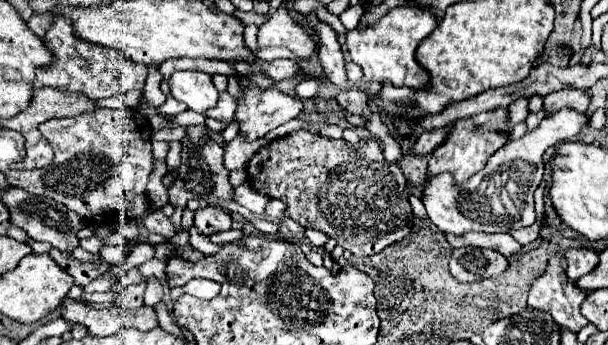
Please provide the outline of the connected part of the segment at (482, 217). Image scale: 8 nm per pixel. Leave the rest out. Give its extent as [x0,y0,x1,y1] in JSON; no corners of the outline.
[421,109,589,235]

